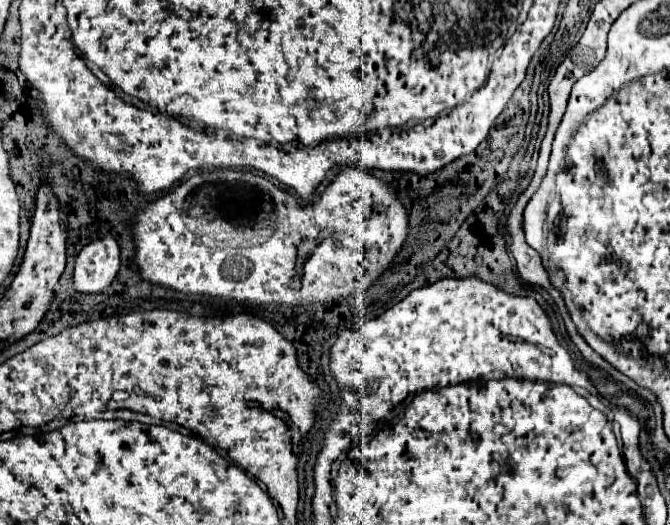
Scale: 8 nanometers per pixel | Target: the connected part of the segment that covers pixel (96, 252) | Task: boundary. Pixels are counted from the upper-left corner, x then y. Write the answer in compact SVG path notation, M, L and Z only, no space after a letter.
M112 236L82 248L74 266L74 290L78 294L102 294L120 268L120 248Z

